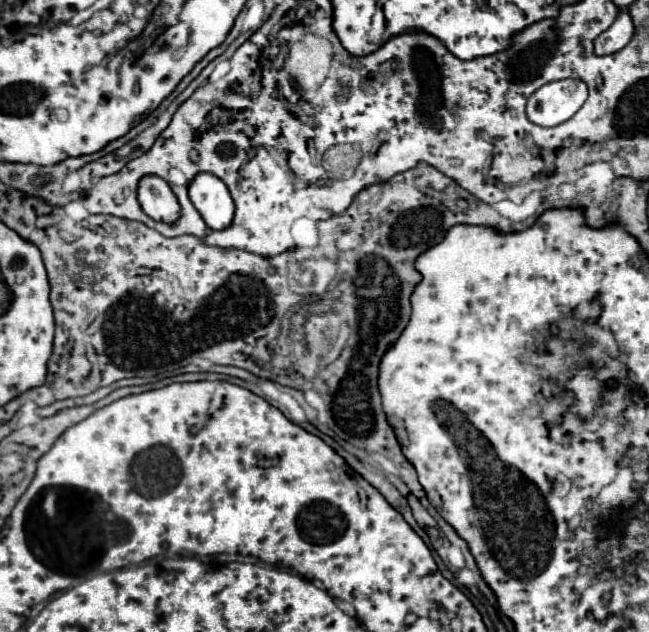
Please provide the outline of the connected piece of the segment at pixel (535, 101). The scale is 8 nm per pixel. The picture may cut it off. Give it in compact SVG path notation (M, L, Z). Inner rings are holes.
M557 80L541 86L527 102L527 118L539 126L569 120L587 100L589 88L581 80Z

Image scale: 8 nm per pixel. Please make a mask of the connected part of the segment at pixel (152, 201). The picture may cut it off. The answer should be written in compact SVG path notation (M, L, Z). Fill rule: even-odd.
M153 174L141 176L137 198L139 198L143 212L151 216L153 220L163 220L163 222L177 220L179 202L163 178L153 176Z

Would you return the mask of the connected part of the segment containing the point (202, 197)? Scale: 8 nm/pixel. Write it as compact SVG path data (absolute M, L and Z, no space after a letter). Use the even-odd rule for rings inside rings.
M201 172L189 184L189 200L213 230L227 228L233 220L233 200L227 186L213 174Z

